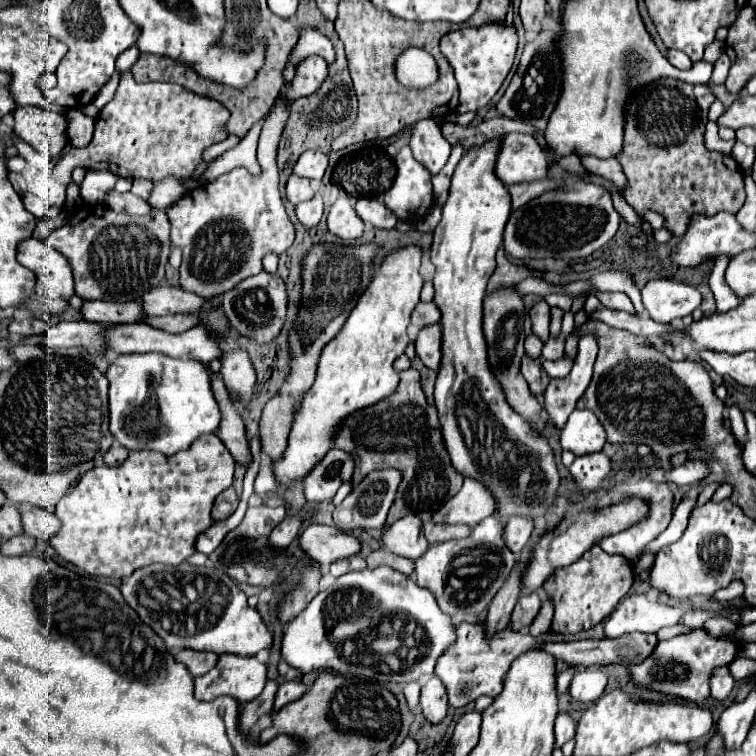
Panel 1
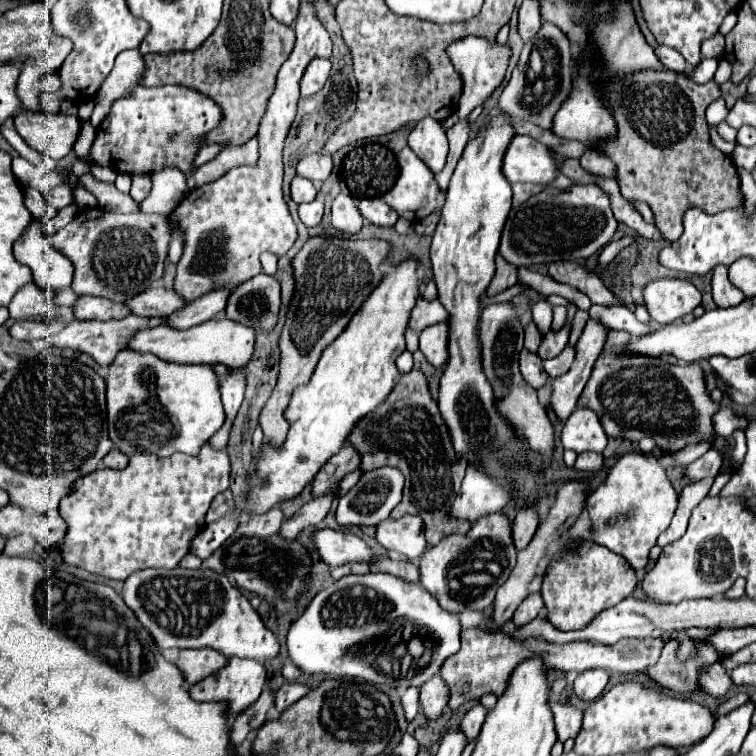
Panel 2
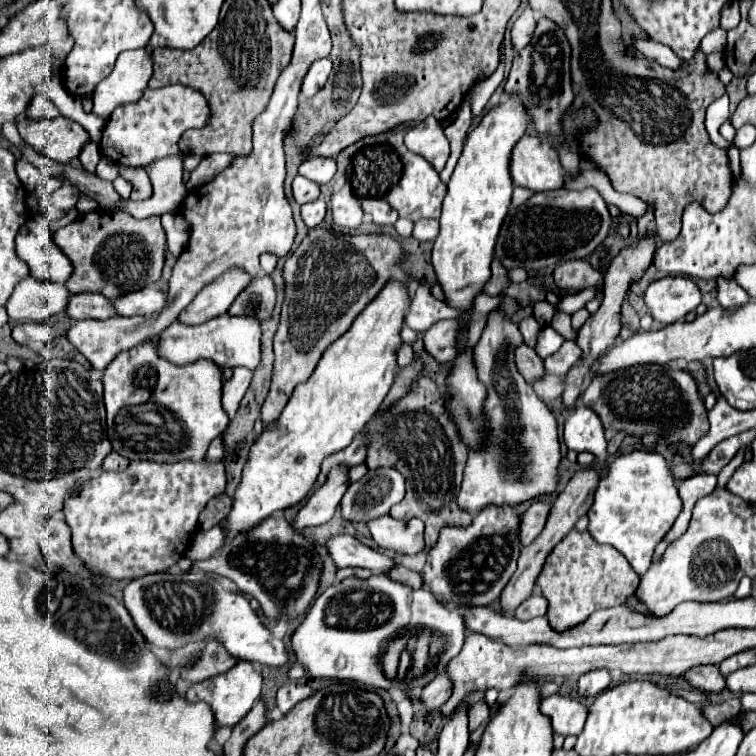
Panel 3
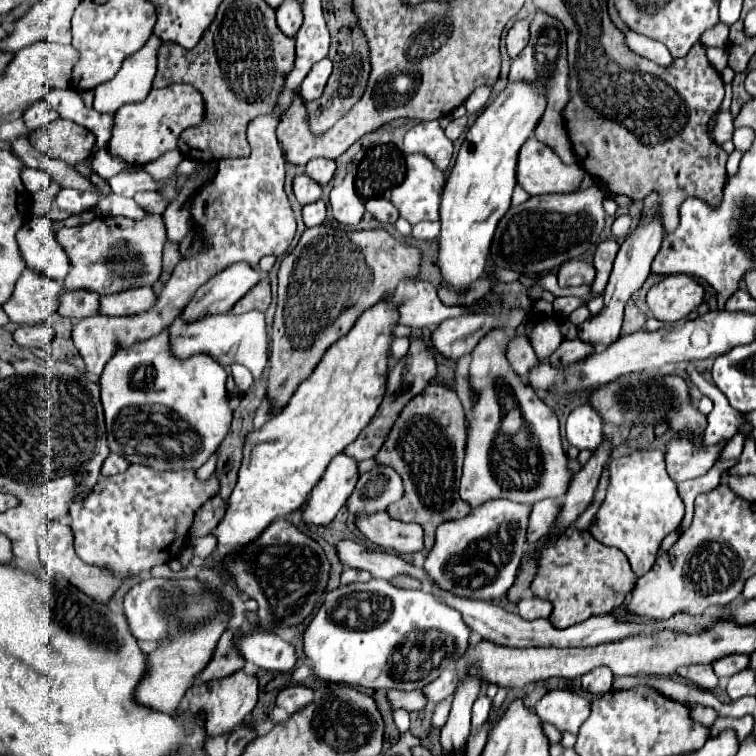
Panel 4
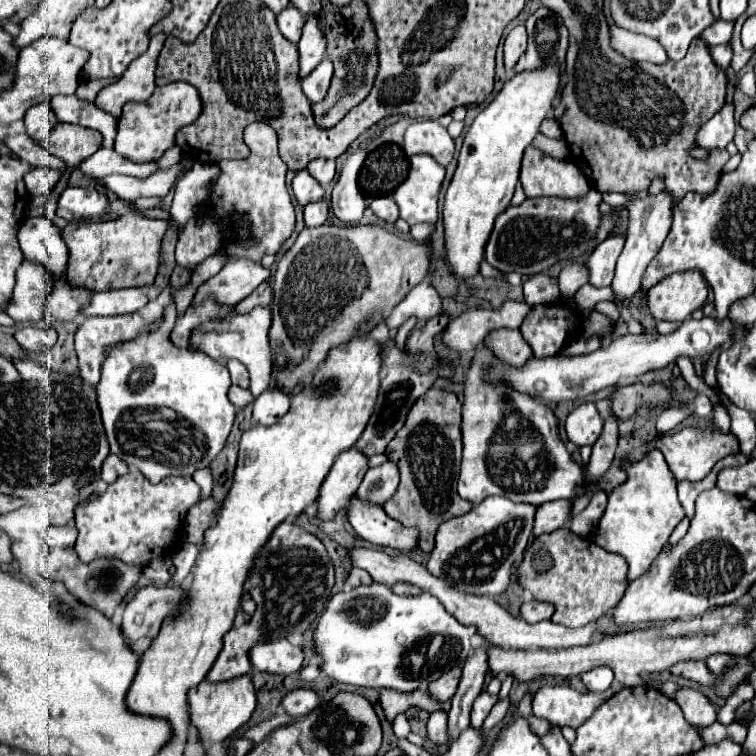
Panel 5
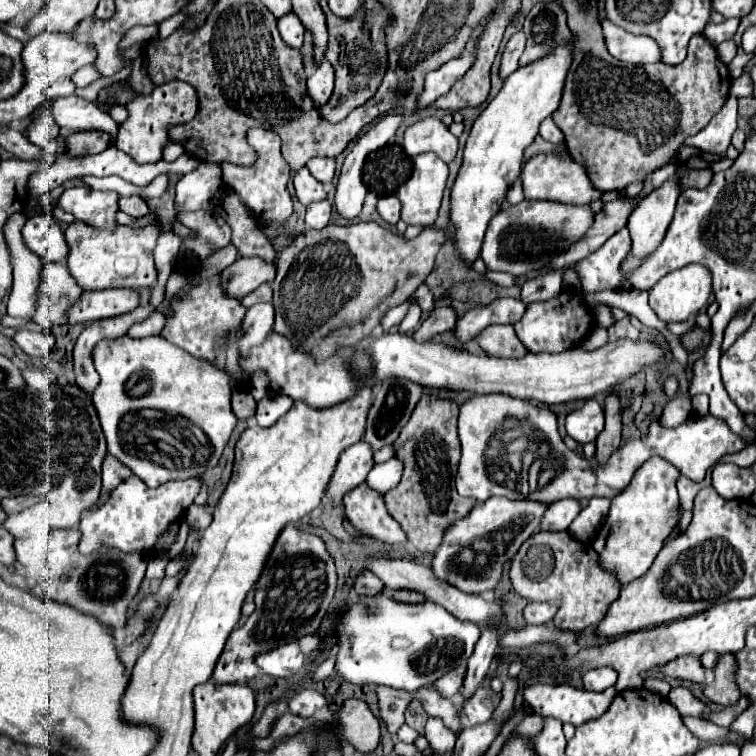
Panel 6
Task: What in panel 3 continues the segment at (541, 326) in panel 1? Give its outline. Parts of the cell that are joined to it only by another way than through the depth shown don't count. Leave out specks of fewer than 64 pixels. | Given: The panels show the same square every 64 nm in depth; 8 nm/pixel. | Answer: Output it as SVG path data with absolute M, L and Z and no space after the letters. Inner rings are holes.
M542 300L542 302L536 302L534 304L534 318L538 320L538 324L540 326L548 326L550 322L552 322L552 316L554 316L554 306L552 304L548 304L546 300Z

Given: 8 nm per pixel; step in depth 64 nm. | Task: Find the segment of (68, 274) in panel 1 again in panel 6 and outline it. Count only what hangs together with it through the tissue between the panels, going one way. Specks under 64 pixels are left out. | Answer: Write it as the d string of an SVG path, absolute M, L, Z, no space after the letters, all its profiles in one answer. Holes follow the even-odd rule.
M48 212L28 216L22 228L22 238L24 244L42 260L62 262L68 256L64 228Z

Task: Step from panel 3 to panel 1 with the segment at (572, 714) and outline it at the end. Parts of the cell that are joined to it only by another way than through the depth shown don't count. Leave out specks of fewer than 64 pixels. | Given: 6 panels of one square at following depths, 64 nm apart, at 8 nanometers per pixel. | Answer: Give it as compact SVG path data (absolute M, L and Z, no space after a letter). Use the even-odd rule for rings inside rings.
M560 712L560 714L556 716L554 732L556 732L556 746L560 748L564 742L568 742L568 740L574 738L574 734L576 734L576 722L572 720L570 714Z

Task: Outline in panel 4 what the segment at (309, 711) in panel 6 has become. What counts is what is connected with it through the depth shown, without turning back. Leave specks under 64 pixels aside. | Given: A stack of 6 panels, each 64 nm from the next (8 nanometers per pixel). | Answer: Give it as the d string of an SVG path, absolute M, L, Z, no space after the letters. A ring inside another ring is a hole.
M288 686L278 694L276 706L294 714L294 712L306 708L308 704L312 704L312 700L314 700L314 692L310 688L306 688L306 686Z

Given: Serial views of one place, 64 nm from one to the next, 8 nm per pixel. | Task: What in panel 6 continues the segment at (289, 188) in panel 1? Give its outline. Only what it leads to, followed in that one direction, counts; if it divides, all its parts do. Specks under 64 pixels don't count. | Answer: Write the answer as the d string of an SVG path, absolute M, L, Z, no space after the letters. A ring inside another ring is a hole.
M306 168L298 170L292 180L294 180L296 196L298 196L298 200L300 200L304 206L308 206L308 204L312 204L312 202L320 202L320 200L326 198L324 186L322 186Z

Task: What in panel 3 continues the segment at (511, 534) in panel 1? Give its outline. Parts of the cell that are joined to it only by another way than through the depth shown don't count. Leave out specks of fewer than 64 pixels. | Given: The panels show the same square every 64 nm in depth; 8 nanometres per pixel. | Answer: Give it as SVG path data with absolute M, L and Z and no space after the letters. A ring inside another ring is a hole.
M534 502L522 516L520 524L520 542L522 546L528 546L536 540L536 536L544 530L546 518L550 514L550 504L548 502Z

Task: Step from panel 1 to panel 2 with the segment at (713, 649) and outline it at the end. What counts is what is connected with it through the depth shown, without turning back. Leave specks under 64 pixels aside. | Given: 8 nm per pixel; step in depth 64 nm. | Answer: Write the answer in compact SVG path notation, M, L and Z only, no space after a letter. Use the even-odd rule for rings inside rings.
M668 642L662 650L660 662L656 666L648 668L648 674L662 686L666 686L674 692L686 694L686 692L698 688L696 676L700 674L700 668L704 664L712 664L716 660L720 660L720 658L716 658L716 654L712 654L712 650L702 650L700 658L692 658L692 662L686 662L686 666L680 666L680 662L676 662L676 642Z

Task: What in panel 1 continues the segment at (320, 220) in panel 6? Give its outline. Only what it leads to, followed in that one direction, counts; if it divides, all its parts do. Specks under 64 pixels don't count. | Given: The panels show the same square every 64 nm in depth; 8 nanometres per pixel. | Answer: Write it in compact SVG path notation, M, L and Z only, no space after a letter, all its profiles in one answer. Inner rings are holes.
M314 196L312 200L296 206L296 216L304 224L304 228L314 228L322 218L322 198Z

